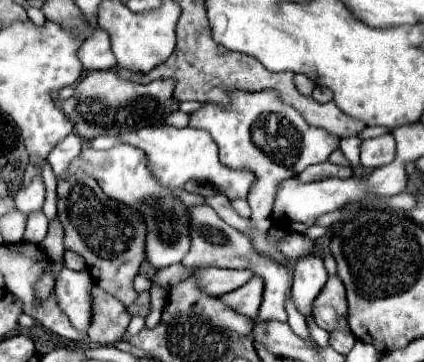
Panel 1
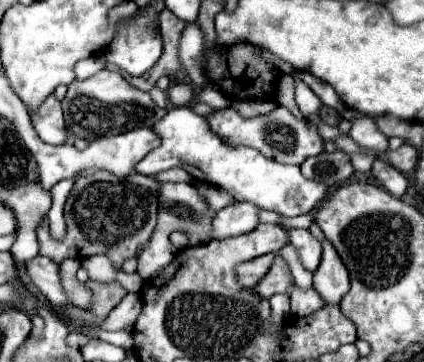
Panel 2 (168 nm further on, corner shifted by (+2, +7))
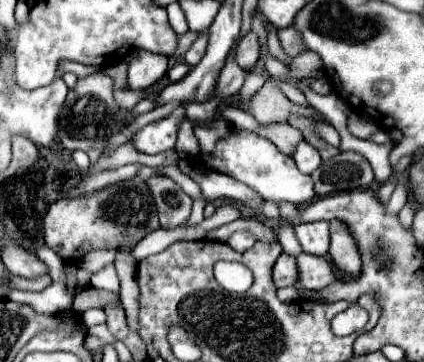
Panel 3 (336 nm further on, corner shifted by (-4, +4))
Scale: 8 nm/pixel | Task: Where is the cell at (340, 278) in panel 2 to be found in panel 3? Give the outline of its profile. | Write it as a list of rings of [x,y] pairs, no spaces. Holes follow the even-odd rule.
[[[332,221],[330,223],[330,251],[328,251],[334,267],[348,275],[348,277],[358,277],[360,275],[360,253],[356,249],[356,243],[344,223]]]

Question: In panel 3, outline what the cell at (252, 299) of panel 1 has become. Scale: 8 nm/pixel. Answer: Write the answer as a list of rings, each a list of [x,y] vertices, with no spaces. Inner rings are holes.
[[[302,253],[302,255],[298,255],[296,265],[298,265],[298,287],[300,289],[316,291],[316,289],[322,289],[328,283],[336,281],[334,269],[324,257]]]

